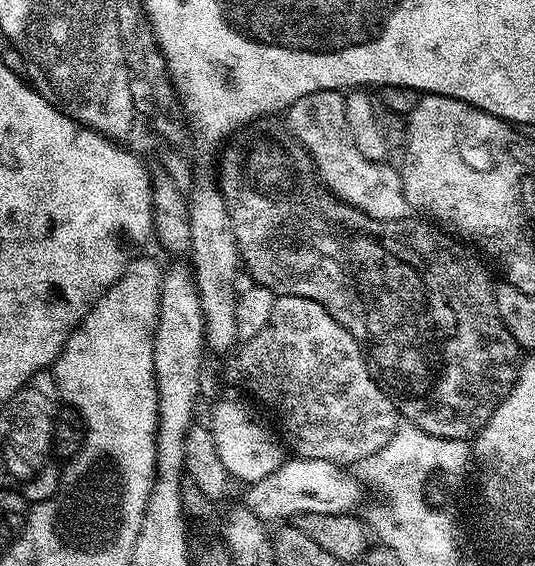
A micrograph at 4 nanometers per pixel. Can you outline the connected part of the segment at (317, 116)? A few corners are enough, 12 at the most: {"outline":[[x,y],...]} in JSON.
{"outline":[[340,91],[306,94],[293,128],[320,183],[376,220],[410,211],[400,171],[359,154]]}

